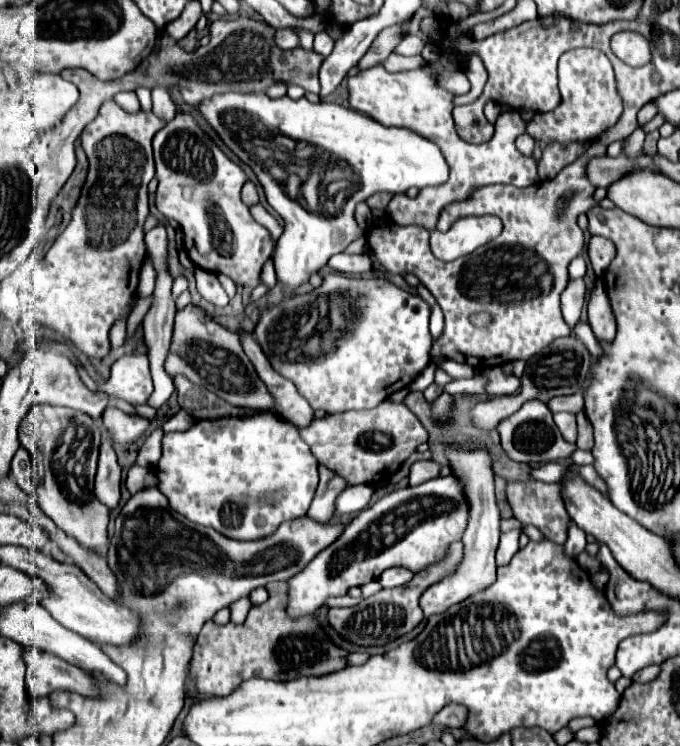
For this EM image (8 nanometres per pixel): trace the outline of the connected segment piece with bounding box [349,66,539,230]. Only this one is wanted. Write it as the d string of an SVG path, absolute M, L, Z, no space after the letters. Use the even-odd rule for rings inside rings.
M373 66L349 78L351 108L371 116L383 126L407 128L431 140L433 144L439 146L439 150L443 152L447 160L449 180L445 184L439 184L435 188L421 188L415 198L407 198L403 194L391 200L391 204L387 206L387 214L399 226L417 224L417 226L431 230L431 226L435 228L435 220L439 212L447 204L467 198L473 188L483 186L483 184L513 184L517 188L527 188L539 182L535 158L525 158L515 148L515 138L519 134L525 134L525 120L521 118L517 110L507 110L499 114L495 122L495 134L487 144L467 144L455 132L455 124L451 116L451 110L453 110L451 100L453 100L453 94L437 86L435 80L429 76L427 68L391 74L383 66Z

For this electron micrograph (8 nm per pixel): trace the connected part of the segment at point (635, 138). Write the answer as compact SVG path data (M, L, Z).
M639 128L639 130L635 130L635 132L625 140L623 154L627 154L630 158L645 156L645 152L643 152L643 140L645 140L643 130L641 130L641 128Z

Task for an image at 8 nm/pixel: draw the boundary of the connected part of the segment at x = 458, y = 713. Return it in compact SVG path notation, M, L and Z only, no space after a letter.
M447 704L433 718L435 724L443 724L445 728L461 728L465 720L467 720L467 708L463 708L461 704Z

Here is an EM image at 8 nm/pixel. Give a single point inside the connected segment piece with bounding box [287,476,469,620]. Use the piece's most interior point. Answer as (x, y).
(411, 527)

